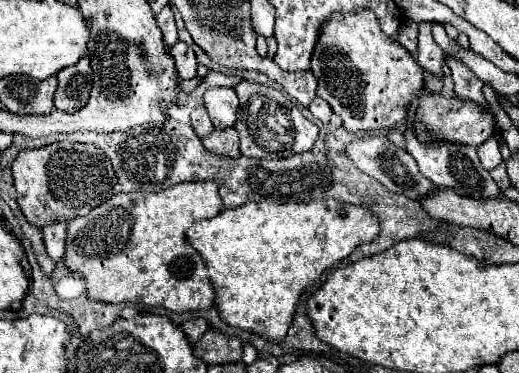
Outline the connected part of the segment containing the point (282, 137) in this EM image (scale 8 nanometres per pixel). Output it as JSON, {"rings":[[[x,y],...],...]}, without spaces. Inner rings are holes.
{"rings":[[[240,81],[234,87],[234,91],[240,99],[238,125],[234,129],[238,131],[240,151],[244,157],[286,159],[312,149],[312,145],[318,139],[318,127],[312,121],[308,121],[282,91],[250,81]]]}

